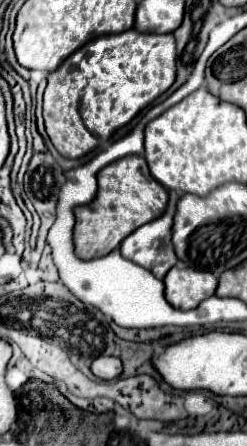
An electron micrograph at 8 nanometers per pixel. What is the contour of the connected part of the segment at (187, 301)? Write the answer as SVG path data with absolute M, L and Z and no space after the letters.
M173 267L165 277L165 297L175 309L195 309L217 289L217 279L209 271Z

